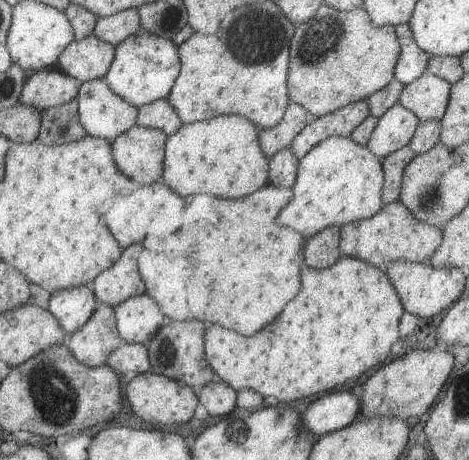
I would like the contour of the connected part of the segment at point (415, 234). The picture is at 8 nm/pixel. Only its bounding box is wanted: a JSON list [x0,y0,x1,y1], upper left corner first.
[338,201,442,267]

